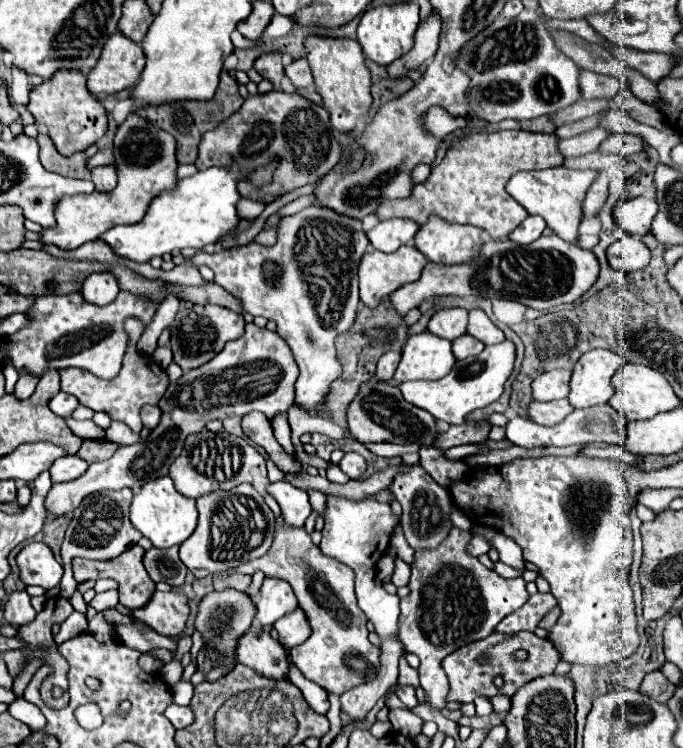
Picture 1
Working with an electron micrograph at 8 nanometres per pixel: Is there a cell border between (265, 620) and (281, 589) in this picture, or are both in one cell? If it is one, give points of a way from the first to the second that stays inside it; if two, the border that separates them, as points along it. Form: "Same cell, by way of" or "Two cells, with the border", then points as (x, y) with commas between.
Same cell, by way of (270, 612)

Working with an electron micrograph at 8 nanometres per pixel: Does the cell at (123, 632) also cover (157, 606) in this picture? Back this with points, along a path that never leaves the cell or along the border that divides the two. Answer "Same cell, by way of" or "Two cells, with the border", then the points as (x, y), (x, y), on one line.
Two cells, with the border (134, 618), (137, 621), (139, 621), (139, 623), (144, 623), (146, 626), (152, 628), (154, 632), (157, 632), (162, 636), (172, 637)

